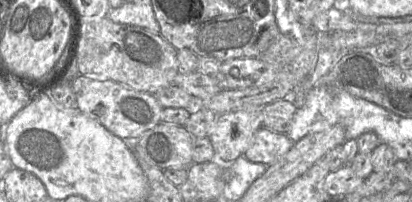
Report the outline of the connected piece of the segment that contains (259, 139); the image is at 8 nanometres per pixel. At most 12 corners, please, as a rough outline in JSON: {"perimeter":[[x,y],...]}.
{"perimeter":[[261,127],[243,156],[269,166],[293,144],[285,133]]}

